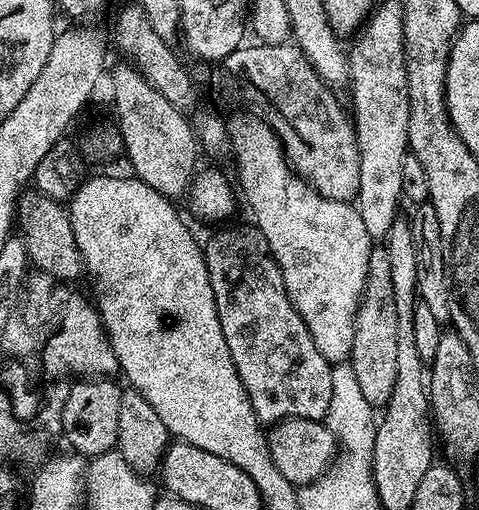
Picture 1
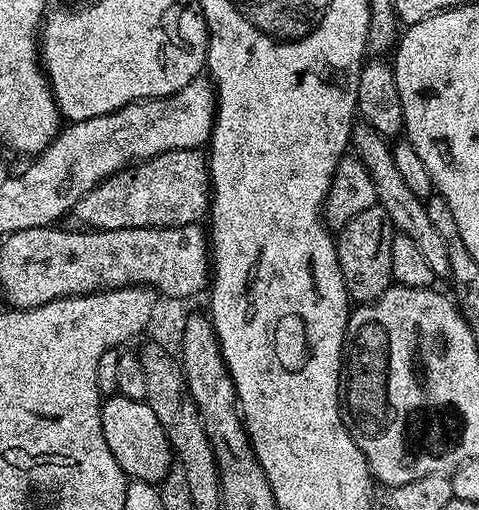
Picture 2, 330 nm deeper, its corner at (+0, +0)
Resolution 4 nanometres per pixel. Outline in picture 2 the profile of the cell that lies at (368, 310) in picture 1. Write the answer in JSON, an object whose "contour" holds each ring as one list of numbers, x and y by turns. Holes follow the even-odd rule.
{"contour":[[378,202,370,206,370,210,362,210,346,222,346,226,339,229,335,237,336,253,342,270,342,282,346,282,349,301,357,305,369,304,387,290,393,287,394,281,390,270,390,246,394,229,390,214]]}

